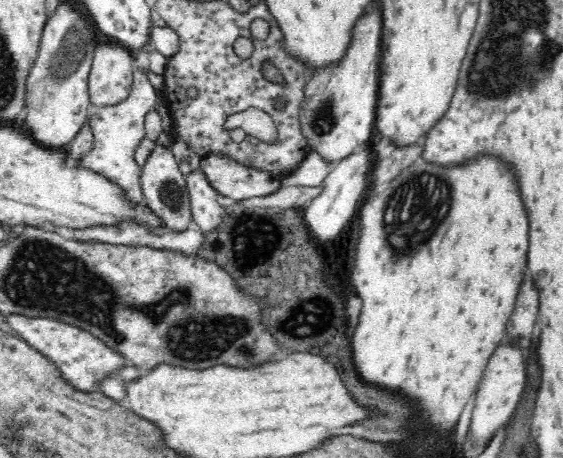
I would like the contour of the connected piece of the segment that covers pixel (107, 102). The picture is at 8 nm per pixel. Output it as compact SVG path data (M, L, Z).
M101 41L96 48L89 76L93 109L115 106L129 98L133 88L135 53L117 41Z

